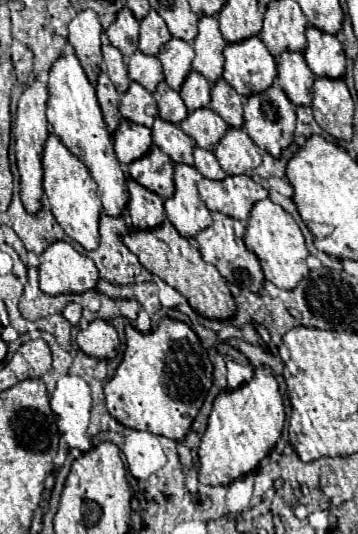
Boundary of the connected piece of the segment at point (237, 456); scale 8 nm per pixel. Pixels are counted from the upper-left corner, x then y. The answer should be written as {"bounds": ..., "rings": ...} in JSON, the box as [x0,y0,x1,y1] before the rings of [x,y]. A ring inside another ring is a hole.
{"bounds":[198,367,284,485],"rings":[[[268,367],[254,369],[254,377],[250,383],[238,387],[236,391],[222,391],[216,401],[212,415],[208,419],[208,427],[202,435],[200,447],[198,447],[198,479],[204,485],[228,485],[232,479],[240,479],[240,475],[248,475],[248,471],[258,469],[262,459],[274,449],[274,445],[280,439],[282,425],[284,425],[284,403],[278,393],[278,383]]]}

